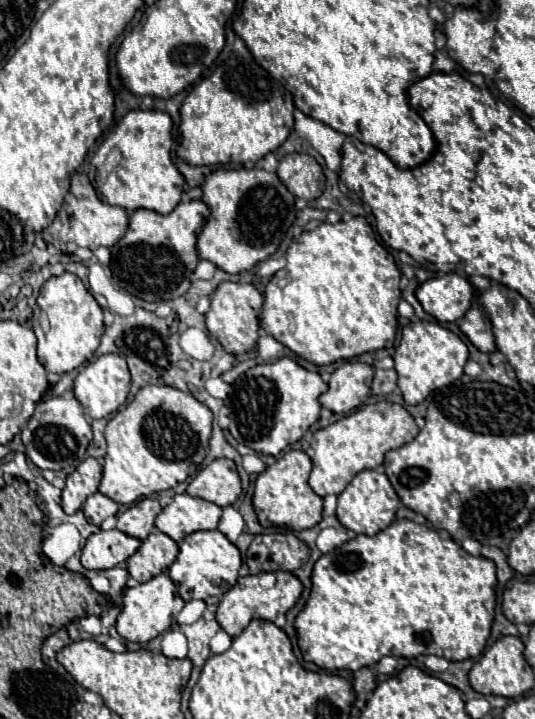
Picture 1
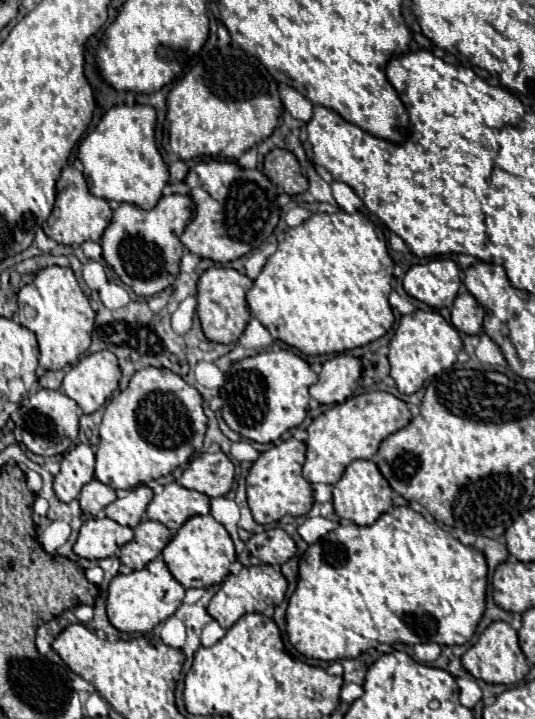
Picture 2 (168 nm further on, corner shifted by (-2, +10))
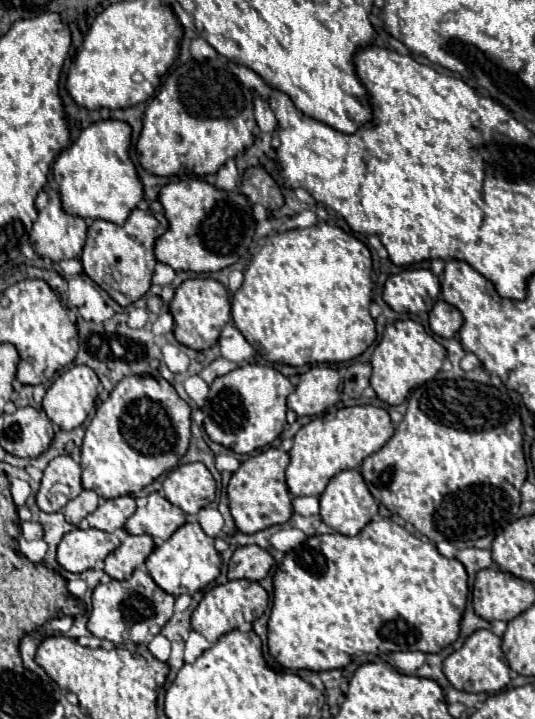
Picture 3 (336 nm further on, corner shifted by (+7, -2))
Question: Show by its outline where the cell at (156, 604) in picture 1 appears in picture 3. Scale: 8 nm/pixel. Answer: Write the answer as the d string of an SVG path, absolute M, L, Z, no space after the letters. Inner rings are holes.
M136 568L130 580L124 582L112 580L110 584L98 584L94 588L88 630L100 640L104 638L116 644L128 640L134 644L148 644L170 620L170 616L174 614L172 608L174 608L174 596L156 586L146 568Z

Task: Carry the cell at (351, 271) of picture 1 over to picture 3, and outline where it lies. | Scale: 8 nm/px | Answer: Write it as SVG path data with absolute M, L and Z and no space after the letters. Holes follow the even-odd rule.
M318 222L310 228L276 232L244 270L244 282L232 298L232 320L256 352L290 366L334 364L358 358L374 340L376 324L370 316L372 304L372 254L364 242L344 232L340 226Z

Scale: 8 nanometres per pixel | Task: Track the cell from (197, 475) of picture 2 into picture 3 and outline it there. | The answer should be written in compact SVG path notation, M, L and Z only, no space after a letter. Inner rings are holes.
M200 462L174 468L166 476L162 488L166 498L186 514L198 514L216 498L216 482L210 470Z

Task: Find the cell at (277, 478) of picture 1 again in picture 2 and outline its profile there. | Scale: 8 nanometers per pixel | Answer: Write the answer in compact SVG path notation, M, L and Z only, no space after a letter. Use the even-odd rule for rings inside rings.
M289 438L269 448L267 452L261 452L261 456L253 462L247 476L247 502L257 524L277 522L285 514L305 516L309 512L309 508L313 506L313 490L311 484L301 476L303 462L305 444L295 438Z

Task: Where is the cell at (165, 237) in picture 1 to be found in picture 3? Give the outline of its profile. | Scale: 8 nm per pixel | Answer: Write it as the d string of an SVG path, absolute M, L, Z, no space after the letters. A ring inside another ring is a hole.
M132 210L126 224L118 226L108 220L94 220L88 228L84 252L80 256L84 272L106 290L120 306L130 306L142 298L152 286L152 274L156 266L154 244L168 230L168 218L162 212Z

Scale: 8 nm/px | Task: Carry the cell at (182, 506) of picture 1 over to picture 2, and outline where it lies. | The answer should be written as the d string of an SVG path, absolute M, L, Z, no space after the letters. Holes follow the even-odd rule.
M177 482L165 484L163 492L153 496L147 506L147 518L165 524L171 532L177 532L185 520L197 514L209 514L209 498Z

